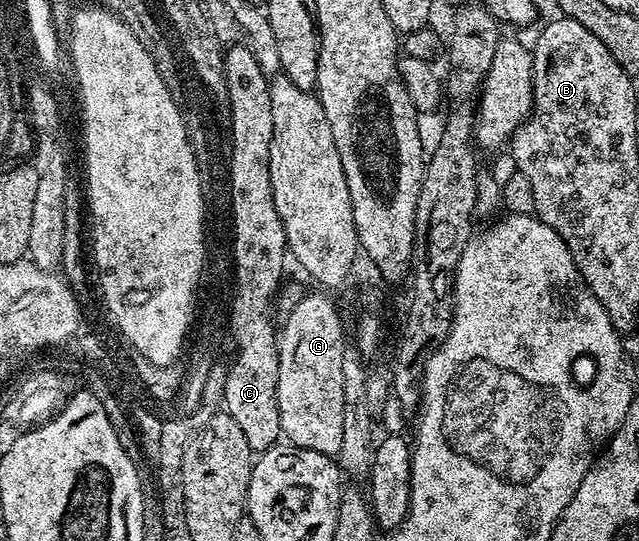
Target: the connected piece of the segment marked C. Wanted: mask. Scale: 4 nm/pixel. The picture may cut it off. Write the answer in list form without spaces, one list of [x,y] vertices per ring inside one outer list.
[[[241,44],[227,47],[223,55],[226,60],[226,84],[229,94],[229,116],[231,118],[233,159],[233,177],[235,178],[237,227],[234,230],[235,244],[234,281],[241,295],[236,304],[235,329],[231,335],[236,339],[236,358],[231,359],[226,378],[226,392],[222,399],[223,409],[234,416],[238,428],[246,436],[246,444],[254,452],[269,450],[281,441],[280,417],[278,416],[278,364],[280,347],[278,328],[272,324],[272,301],[276,298],[276,289],[280,286],[280,277],[284,274],[284,257],[289,257],[288,241],[278,208],[274,204],[274,192],[270,180],[270,144],[274,136],[274,112],[270,112],[270,78],[264,75],[260,62],[252,50]]]

